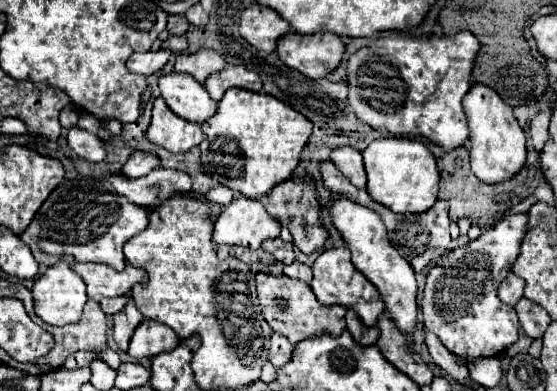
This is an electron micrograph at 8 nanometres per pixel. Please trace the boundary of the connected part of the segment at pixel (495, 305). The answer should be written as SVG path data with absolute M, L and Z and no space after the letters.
M527 214L507 216L477 240L451 250L427 274L421 304L423 326L435 332L439 340L465 362L485 356L497 356L517 340L519 320L515 308L503 304L495 288L499 286L499 280L503 280L507 272L511 272L513 260L519 256L525 226Z

